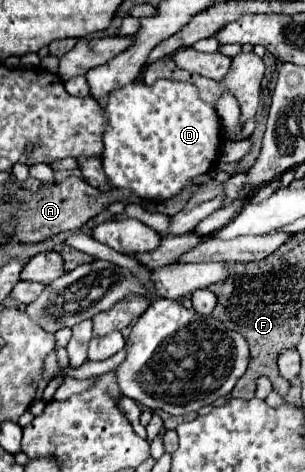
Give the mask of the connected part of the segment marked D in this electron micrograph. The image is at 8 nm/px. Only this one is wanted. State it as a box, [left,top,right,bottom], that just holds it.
[102,79,222,199]

